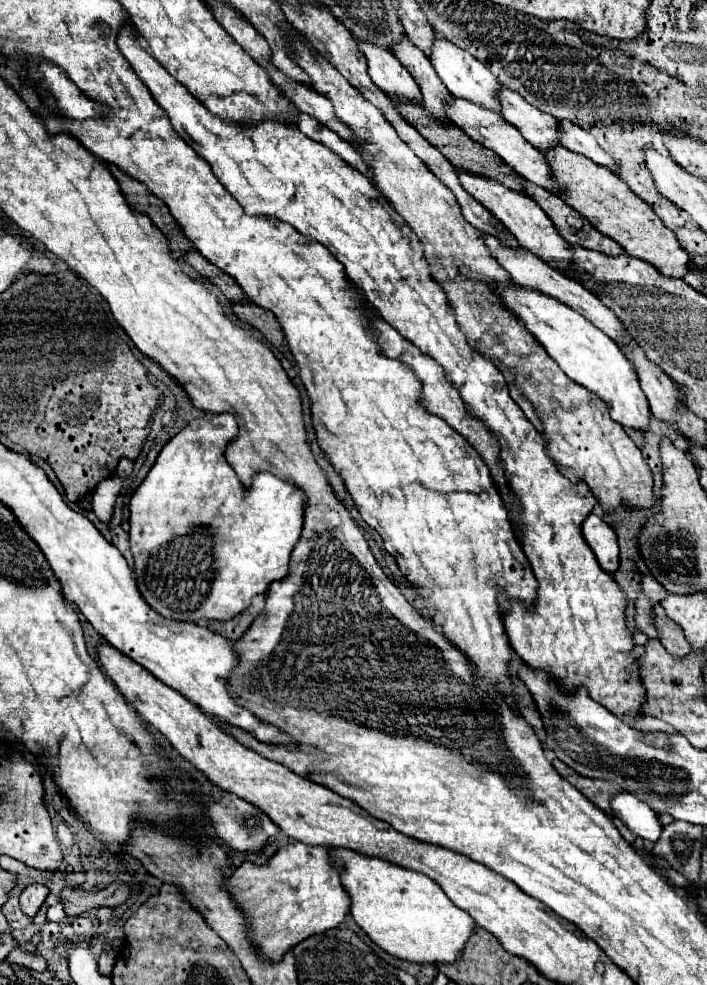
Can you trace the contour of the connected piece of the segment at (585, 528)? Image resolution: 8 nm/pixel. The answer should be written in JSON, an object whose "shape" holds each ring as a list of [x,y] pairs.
{"shape":[[[592,512],[584,524],[582,524],[582,534],[592,552],[596,554],[600,566],[612,574],[618,570],[618,542],[614,530],[596,514]]]}

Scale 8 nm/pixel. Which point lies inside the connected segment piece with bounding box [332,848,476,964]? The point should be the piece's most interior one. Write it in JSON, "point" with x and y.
{"point":[408,915]}

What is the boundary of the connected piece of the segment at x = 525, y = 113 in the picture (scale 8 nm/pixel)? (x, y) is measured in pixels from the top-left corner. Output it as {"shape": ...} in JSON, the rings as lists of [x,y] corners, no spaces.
{"shape":[[[500,86],[498,88],[498,104],[500,104],[500,114],[510,122],[512,126],[518,128],[518,132],[536,148],[546,150],[548,146],[558,142],[556,128],[558,120],[550,114],[540,112],[536,106],[530,106],[518,92]]]}

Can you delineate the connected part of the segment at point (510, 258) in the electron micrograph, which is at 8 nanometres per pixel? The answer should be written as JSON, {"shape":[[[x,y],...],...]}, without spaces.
{"shape":[[[482,234],[482,238],[484,238],[484,244],[488,246],[488,250],[490,250],[490,254],[498,260],[498,264],[512,276],[512,280],[516,282],[516,284],[520,284],[520,286],[526,286],[526,288],[534,288],[534,290],[540,290],[540,292],[544,292],[544,294],[550,294],[552,298],[558,298],[562,304],[566,304],[566,306],[570,306],[570,308],[574,308],[578,314],[582,314],[586,320],[590,320],[596,328],[600,328],[604,334],[608,334],[610,338],[618,338],[618,330],[622,330],[622,322],[614,316],[614,312],[612,310],[608,310],[594,294],[590,294],[580,282],[576,282],[574,278],[568,278],[568,276],[564,276],[562,272],[558,272],[558,270],[554,270],[554,268],[550,268],[546,262],[542,262],[536,254],[532,254],[530,250],[526,250],[526,248],[518,248],[518,250],[502,250],[502,244],[498,242],[498,238],[494,238],[494,236],[490,236],[490,234]]]}

